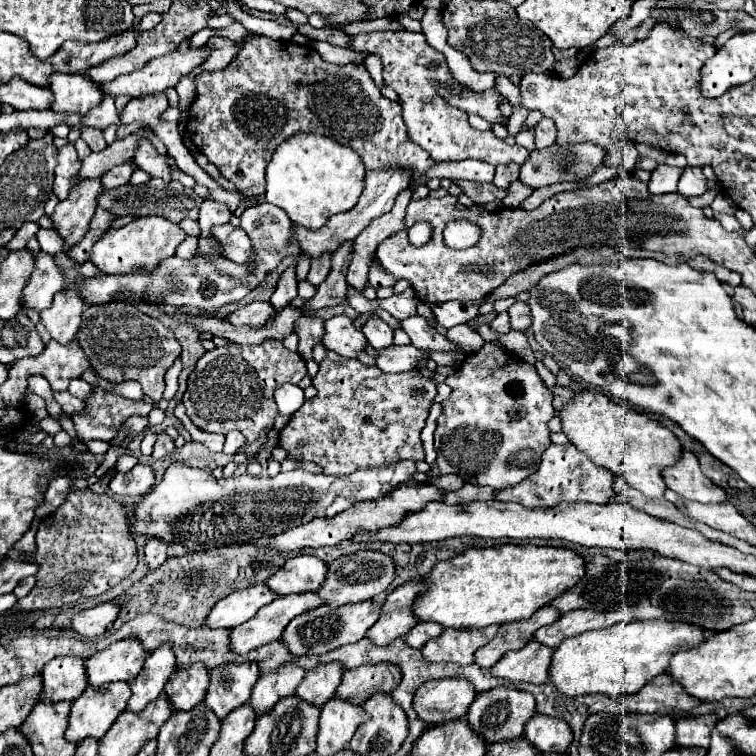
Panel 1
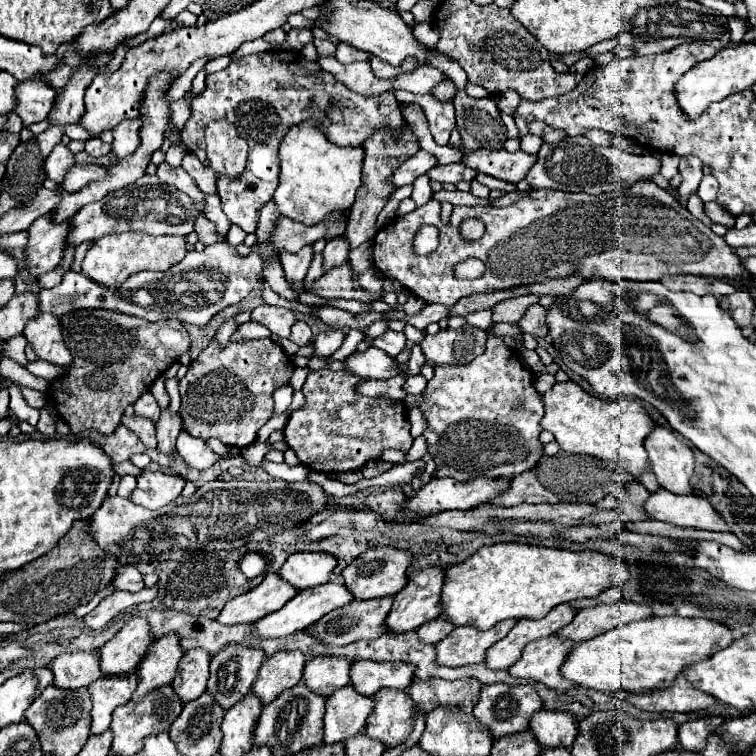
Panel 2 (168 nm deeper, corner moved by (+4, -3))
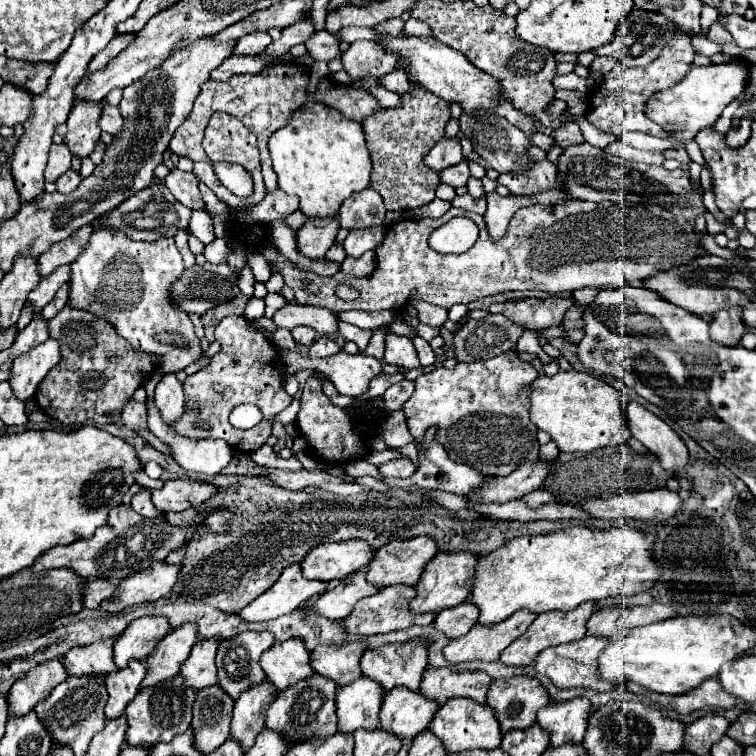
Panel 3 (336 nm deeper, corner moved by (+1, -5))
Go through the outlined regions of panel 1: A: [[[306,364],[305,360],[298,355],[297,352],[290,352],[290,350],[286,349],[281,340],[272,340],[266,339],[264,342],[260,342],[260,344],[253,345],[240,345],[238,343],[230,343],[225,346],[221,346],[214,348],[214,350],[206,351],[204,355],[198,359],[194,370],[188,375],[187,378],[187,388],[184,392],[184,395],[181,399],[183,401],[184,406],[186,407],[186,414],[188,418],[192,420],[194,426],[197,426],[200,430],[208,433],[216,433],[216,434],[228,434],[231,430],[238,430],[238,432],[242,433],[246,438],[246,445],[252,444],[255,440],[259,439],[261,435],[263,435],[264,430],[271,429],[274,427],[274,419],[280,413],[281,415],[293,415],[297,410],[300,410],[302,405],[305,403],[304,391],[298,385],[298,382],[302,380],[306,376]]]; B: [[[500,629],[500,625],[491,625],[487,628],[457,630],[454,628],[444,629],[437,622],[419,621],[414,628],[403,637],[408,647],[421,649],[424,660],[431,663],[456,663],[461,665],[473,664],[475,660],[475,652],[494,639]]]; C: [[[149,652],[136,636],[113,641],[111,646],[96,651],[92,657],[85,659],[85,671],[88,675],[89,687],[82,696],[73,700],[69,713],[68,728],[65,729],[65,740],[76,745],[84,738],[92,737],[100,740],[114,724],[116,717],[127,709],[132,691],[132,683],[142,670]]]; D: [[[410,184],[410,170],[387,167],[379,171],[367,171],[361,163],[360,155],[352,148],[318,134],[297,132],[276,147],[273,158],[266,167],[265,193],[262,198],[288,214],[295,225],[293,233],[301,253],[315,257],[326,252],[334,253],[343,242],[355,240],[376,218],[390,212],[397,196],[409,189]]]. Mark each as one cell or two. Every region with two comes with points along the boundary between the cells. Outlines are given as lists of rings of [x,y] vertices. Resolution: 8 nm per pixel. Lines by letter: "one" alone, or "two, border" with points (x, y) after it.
A: two, border (296, 385), (285, 382), (275, 389), (272, 395), (279, 412)
B: two, border (444, 629), (440, 635), (430, 639), (420, 648)
C: two, border (128, 683), (123, 680), (117, 680), (108, 682), (104, 686), (89, 687)
D: two, border (366, 170), (363, 188), (351, 208), (335, 213), (317, 229), (295, 225)

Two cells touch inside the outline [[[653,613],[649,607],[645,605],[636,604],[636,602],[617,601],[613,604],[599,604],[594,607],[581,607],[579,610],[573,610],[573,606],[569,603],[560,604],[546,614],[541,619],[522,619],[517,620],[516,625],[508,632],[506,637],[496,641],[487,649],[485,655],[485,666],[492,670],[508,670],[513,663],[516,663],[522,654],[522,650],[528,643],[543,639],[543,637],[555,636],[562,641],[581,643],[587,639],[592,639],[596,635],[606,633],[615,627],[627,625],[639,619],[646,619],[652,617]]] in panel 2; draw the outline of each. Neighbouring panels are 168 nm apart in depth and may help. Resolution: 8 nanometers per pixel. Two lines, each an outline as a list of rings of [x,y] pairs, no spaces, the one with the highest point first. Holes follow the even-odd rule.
[[[617,601],[611,605],[581,607],[575,612],[571,623],[556,631],[555,637],[578,644],[615,627],[652,616],[649,607],[636,602]]]
[[[565,603],[552,608],[541,619],[517,620],[506,637],[487,649],[483,663],[492,670],[508,670],[520,659],[522,650],[528,643],[555,636],[556,631],[571,623],[575,612],[573,606]]]

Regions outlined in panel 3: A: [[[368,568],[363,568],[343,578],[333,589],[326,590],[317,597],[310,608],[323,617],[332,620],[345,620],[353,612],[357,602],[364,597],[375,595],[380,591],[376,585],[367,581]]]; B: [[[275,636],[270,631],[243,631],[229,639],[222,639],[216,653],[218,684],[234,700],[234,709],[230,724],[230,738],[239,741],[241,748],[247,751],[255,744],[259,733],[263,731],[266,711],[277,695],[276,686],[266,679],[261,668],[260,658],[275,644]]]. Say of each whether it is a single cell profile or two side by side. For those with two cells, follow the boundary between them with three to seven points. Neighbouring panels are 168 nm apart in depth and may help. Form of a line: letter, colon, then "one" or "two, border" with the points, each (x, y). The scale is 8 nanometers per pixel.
A: one
B: two, border (265, 679), (247, 688), (234, 700)

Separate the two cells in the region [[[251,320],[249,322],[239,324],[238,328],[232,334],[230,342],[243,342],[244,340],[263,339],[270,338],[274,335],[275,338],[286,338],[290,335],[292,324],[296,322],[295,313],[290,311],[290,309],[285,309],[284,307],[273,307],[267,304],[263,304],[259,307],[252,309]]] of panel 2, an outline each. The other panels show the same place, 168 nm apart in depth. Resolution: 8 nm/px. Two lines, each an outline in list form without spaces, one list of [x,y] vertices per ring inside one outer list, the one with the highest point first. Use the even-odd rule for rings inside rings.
[[[267,304],[252,309],[251,316],[254,323],[260,323],[260,325],[267,327],[276,339],[288,337],[292,324],[297,320],[295,313],[290,309]]]
[[[252,320],[249,322],[239,324],[238,328],[232,334],[230,338],[230,342],[243,342],[244,340],[252,340],[255,339],[263,339],[270,338],[273,333],[270,333],[270,330],[264,325],[260,325],[260,323],[254,323]]]

